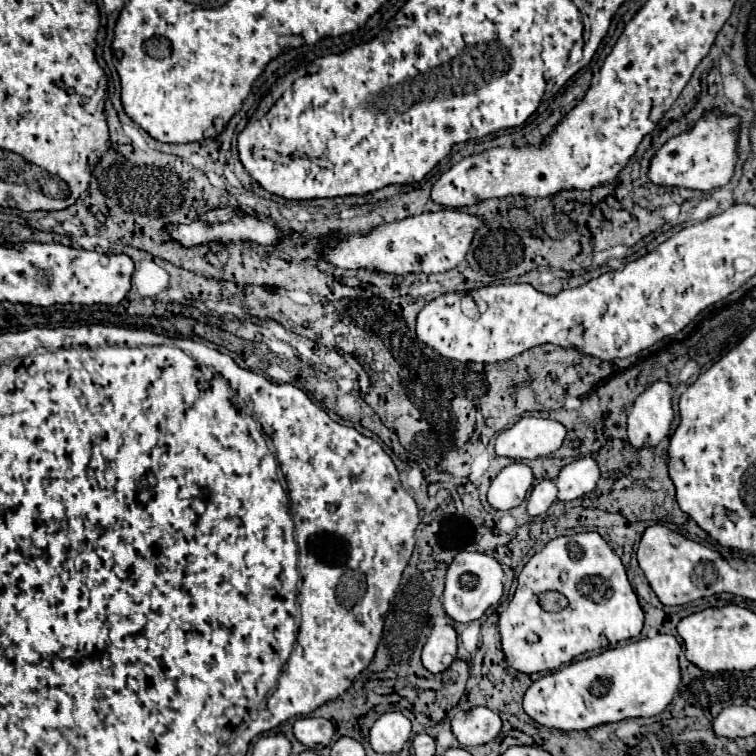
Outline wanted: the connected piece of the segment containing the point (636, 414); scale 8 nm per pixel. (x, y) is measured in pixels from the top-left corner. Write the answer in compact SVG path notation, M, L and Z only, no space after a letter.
M654 382L634 402L628 414L628 438L632 446L656 446L670 434L674 420L672 386L668 382Z

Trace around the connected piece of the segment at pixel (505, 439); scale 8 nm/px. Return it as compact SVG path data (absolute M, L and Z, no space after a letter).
M536 416L520 418L512 428L502 430L496 438L496 454L514 460L532 460L550 456L562 446L566 438L566 426Z

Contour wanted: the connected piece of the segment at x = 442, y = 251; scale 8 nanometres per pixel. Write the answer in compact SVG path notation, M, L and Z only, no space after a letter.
M440 210L420 216L412 216L394 224L374 228L368 236L346 236L336 248L324 250L324 260L342 268L370 268L388 274L408 272L448 272L464 260L474 232L480 228L480 220L462 210Z

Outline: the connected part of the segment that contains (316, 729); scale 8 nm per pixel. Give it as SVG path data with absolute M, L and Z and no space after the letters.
M298 718L294 736L310 750L322 750L332 742L334 726L326 718Z

